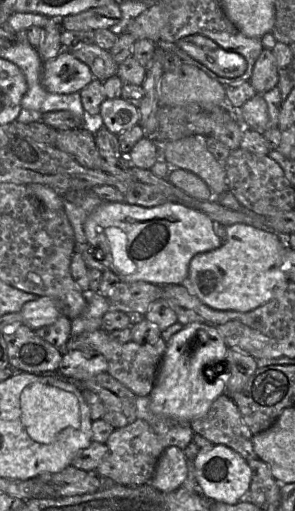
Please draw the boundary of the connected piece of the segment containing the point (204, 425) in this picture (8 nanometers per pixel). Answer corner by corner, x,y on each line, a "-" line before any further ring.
226,392
214,400
204,416
192,420
190,427
194,433
200,434
211,443
232,448
245,460
257,457
253,434
237,405

